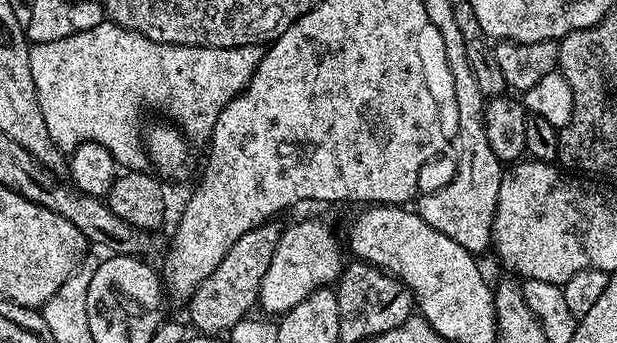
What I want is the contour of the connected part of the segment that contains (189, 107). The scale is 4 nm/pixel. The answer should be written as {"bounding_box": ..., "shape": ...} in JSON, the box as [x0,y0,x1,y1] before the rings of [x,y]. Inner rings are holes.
{"bounding_box":[29,22,264,170],"shape":[[[104,22],[101,25],[94,26],[92,29],[83,30],[81,33],[69,35],[67,38],[60,38],[57,41],[41,42],[40,44],[31,44],[31,53],[29,54],[29,66],[33,70],[33,82],[37,86],[37,102],[41,102],[41,114],[45,114],[45,126],[49,126],[49,134],[53,142],[64,154],[74,153],[78,144],[87,142],[97,142],[113,154],[116,165],[123,170],[143,170],[148,167],[147,150],[143,147],[143,137],[141,127],[139,128],[139,119],[143,116],[146,108],[152,108],[155,112],[164,112],[168,121],[174,122],[179,131],[187,137],[192,145],[206,145],[213,134],[213,126],[217,126],[217,118],[233,98],[237,98],[247,88],[247,83],[253,78],[257,66],[263,61],[264,49],[258,44],[249,46],[233,46],[232,48],[202,48],[201,46],[181,46],[180,44],[166,44],[165,42],[153,42],[153,38],[145,38],[145,34],[137,34],[128,28],[122,28],[120,24],[114,22]]]}

